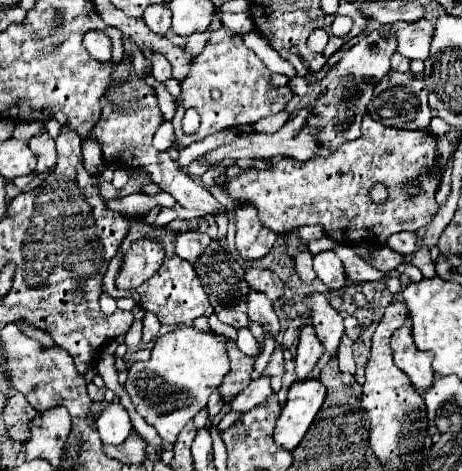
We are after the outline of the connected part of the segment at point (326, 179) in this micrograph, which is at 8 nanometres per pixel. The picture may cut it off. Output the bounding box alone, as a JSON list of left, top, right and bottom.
[224,115,440,247]

